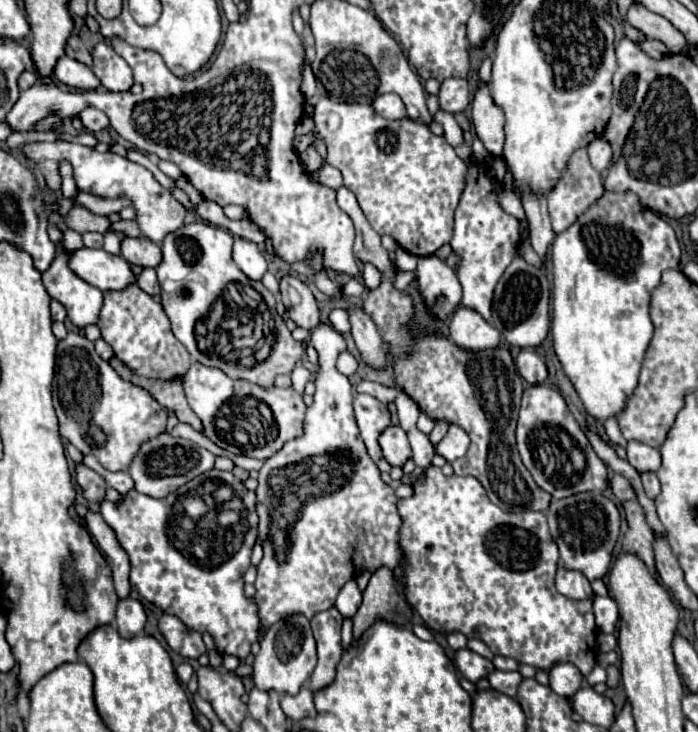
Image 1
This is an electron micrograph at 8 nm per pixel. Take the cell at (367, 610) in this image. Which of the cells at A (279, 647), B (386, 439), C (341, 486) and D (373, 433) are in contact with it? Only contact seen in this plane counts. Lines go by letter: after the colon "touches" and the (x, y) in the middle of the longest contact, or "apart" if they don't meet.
A: apart
B: apart
C: touches (384, 567)
D: apart

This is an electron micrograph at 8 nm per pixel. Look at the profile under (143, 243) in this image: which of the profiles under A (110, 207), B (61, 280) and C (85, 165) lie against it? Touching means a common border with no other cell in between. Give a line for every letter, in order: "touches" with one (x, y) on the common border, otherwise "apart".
A: apart
B: apart
C: touches (150, 239)

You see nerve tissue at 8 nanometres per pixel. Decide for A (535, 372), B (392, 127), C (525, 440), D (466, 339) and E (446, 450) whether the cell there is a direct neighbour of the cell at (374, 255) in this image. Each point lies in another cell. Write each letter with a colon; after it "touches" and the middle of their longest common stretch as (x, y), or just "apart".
A: touches (517, 370)
B: touches (362, 210)
C: touches (520, 455)
D: touches (471, 352)
E: touches (466, 434)

